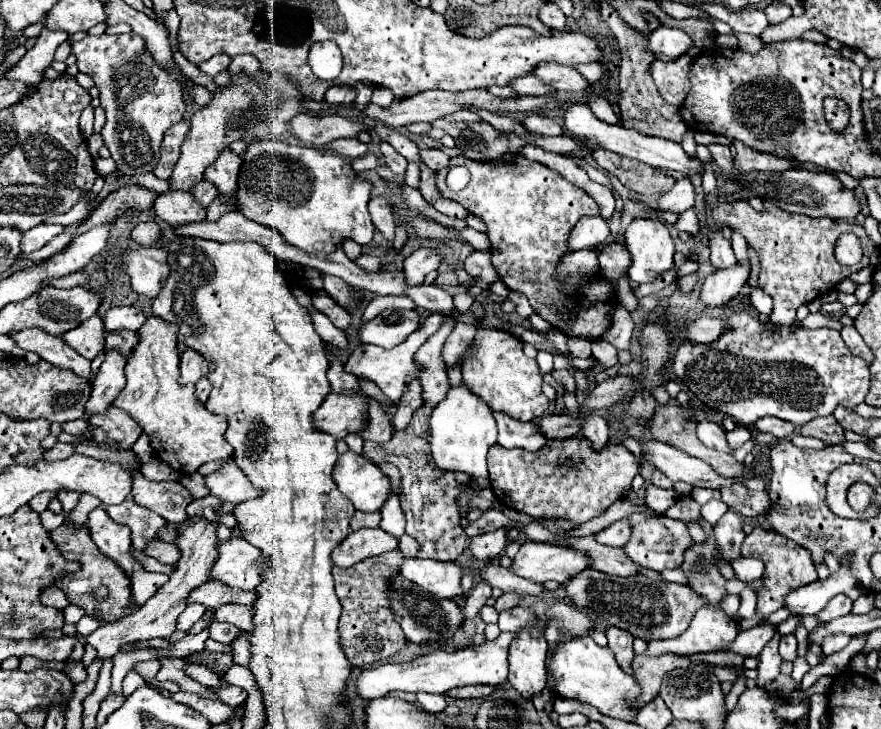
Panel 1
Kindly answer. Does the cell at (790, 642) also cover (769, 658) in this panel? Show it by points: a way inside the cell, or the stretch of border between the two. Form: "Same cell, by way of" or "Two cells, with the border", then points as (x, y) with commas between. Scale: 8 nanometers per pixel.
Two cells, with the border (780, 636), (780, 644), (778, 649), (779, 654), (781, 654), (784, 661)

